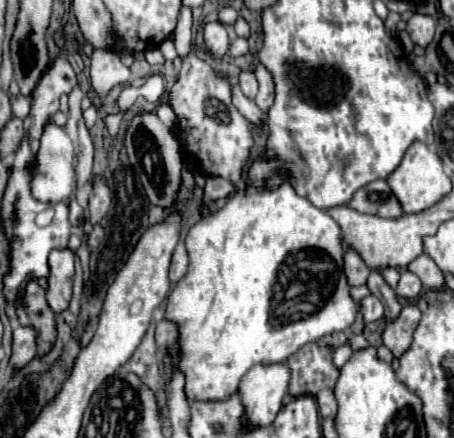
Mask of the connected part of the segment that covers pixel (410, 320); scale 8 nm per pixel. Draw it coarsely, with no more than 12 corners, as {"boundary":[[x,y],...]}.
{"boundary":[[407,304],[395,320],[385,322],[383,344],[399,358],[409,348],[421,318]]}

